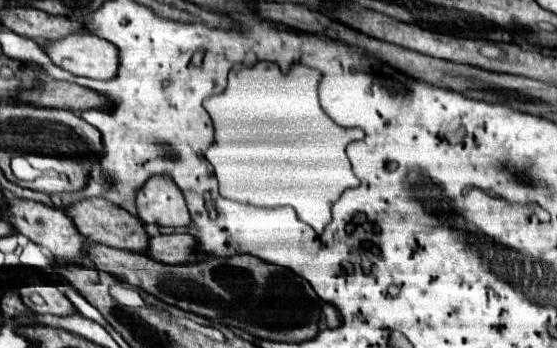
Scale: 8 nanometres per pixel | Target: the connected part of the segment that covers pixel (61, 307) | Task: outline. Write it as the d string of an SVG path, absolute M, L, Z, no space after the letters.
M31 282L19 286L19 296L23 304L41 314L71 314L75 312L73 304L53 286L53 284L41 284L41 282Z

